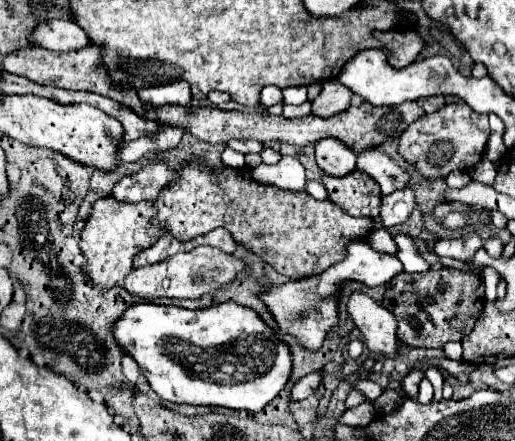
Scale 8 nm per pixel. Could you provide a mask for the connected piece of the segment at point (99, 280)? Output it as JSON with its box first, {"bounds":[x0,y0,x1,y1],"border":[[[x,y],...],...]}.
{"bounds":[81,160,375,290],"border":[[[201,160],[185,162],[177,166],[179,180],[173,180],[167,184],[155,202],[137,202],[137,204],[123,204],[115,200],[113,196],[101,198],[93,204],[93,210],[85,222],[85,228],[81,230],[81,252],[87,258],[87,266],[83,272],[93,280],[93,284],[101,290],[123,284],[123,278],[133,270],[133,256],[141,250],[149,248],[159,240],[163,234],[171,234],[175,240],[185,242],[193,240],[195,236],[203,232],[211,232],[215,228],[225,228],[231,232],[233,240],[237,244],[243,244],[247,252],[257,254],[261,260],[265,260],[269,266],[273,266],[279,274],[285,274],[293,280],[317,276],[323,274],[329,266],[343,260],[347,254],[347,244],[361,240],[367,242],[367,236],[375,230],[375,224],[371,218],[353,218],[345,214],[337,204],[327,200],[315,200],[307,192],[291,192],[281,190],[271,184],[259,184],[251,176],[251,168],[245,166],[241,170],[237,168],[213,168],[213,172],[205,170],[205,164]]]}

